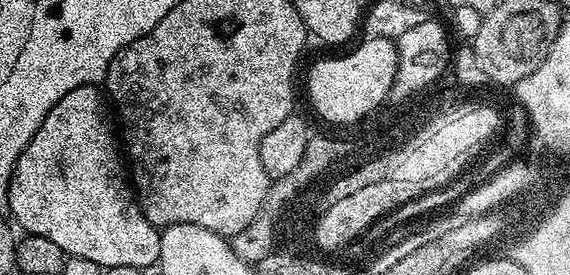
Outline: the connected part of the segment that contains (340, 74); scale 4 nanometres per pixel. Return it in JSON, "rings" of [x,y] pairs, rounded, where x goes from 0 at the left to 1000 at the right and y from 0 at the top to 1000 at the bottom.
{"rings":[[[647,138],[623,182],[600,196],[595,211],[565,211],[544,255],[544,371],[551,400],[572,444],[628,444],[640,415],[649,415],[670,367],[684,356],[684,324],[698,258],[698,171],[682,138]]]}

